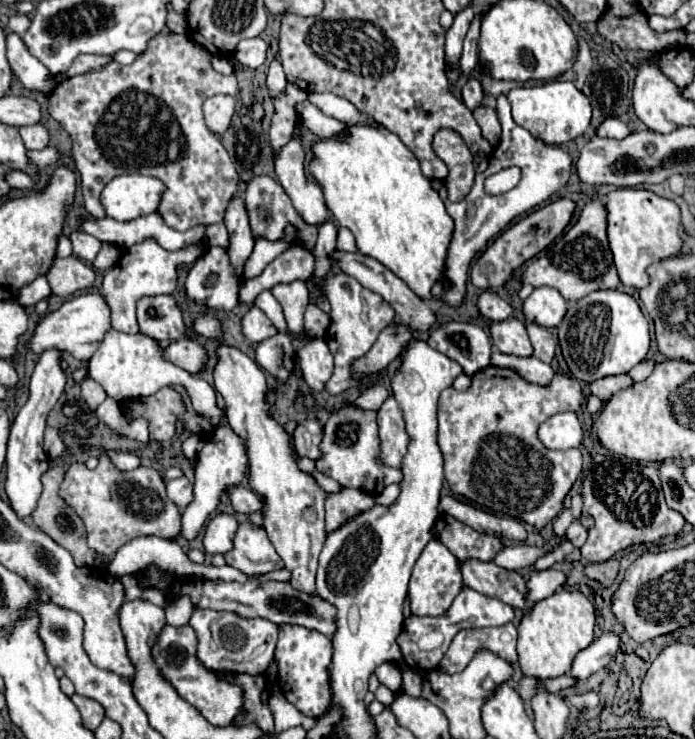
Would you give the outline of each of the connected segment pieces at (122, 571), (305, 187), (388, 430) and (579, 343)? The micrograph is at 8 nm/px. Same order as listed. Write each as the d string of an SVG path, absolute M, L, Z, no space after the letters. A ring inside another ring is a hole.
M137 537L137 539L133 539L133 541L129 541L127 545L123 545L117 553L115 553L115 557L109 561L109 565L107 565L107 571L113 575L113 577L123 577L123 575L135 575L137 571L145 571L145 567L151 567L151 565L157 565L157 567L161 567L163 571L173 571L173 573L177 573L177 577L201 577L201 579L223 579L223 581L239 581L239 583L243 583L245 579L249 579L249 577L245 577L245 575L241 575L241 571L237 571L235 567L229 567L229 565L225 565L225 567L213 567L213 565L197 565L197 563L191 563L189 559L187 559L187 555L183 553L183 549L177 545L177 541L169 541L169 539L161 539L161 537Z
M295 129L293 139L281 149L281 153L275 159L275 173L285 193L293 201L293 207L301 215L301 219L309 225L319 227L325 221L329 221L331 215L329 209L325 207L321 187L305 179L303 161L305 161L305 151L303 145L299 143L299 131Z
M389 397L377 411L379 435L381 435L381 461L389 467L401 469L407 455L409 435L405 431L403 413L393 397Z
M601 289L569 305L559 323L559 343L563 357L577 381L593 383L609 375L629 373L649 351L649 323L637 301L623 293Z

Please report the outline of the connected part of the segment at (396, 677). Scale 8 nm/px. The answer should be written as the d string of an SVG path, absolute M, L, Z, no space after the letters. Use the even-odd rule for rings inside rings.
M381 663L377 669L375 669L375 675L379 677L379 681L389 687L393 693L401 691L401 671L395 663Z

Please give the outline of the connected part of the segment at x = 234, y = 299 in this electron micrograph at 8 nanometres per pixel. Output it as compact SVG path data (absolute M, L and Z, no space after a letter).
M209 247L201 255L201 259L197 259L195 267L189 271L185 289L191 299L207 305L209 309L225 309L225 311L233 309L239 303L239 279L233 275L233 269L231 269L229 257L227 257L227 249L225 247Z

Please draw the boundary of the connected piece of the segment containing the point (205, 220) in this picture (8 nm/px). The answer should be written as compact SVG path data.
M161 33L157 39L149 41L147 51L141 53L129 67L113 61L101 71L63 79L53 89L47 111L73 139L71 159L81 175L85 209L95 217L105 217L105 209L101 205L101 191L105 185L123 173L143 173L161 179L167 187L157 213L169 227L187 231L197 225L221 223L225 209L237 191L239 177L225 147L203 121L201 105L207 95L217 93L237 93L237 79L235 75L223 77L217 73L211 67L209 51L205 51L205 47L195 43L189 35Z

